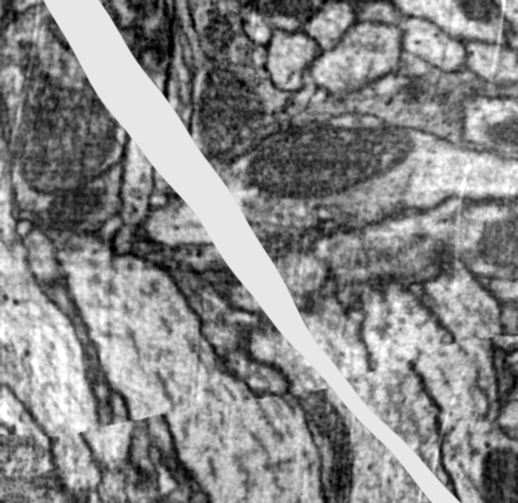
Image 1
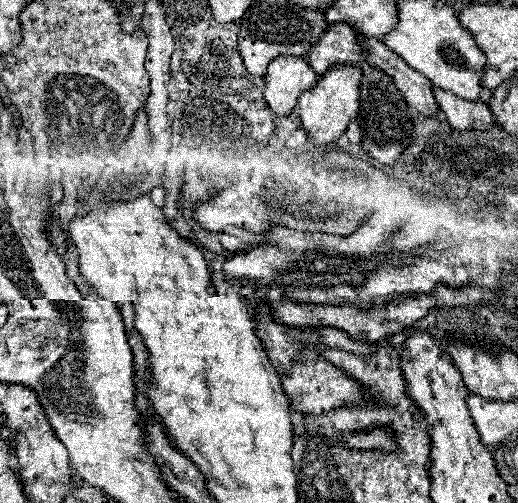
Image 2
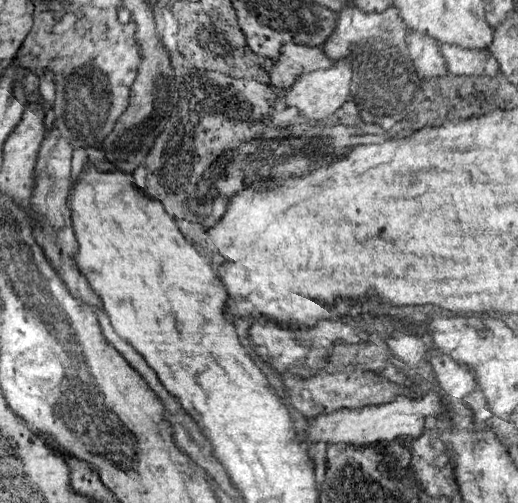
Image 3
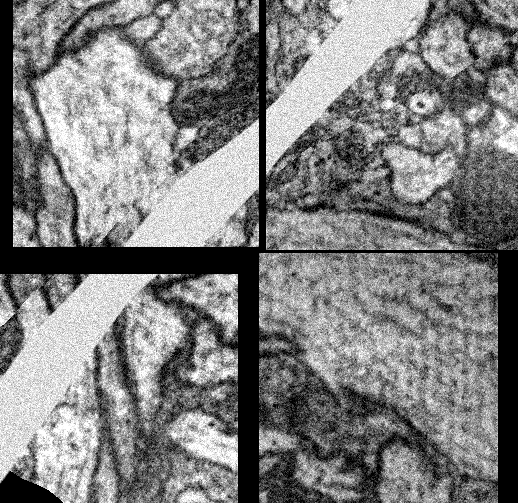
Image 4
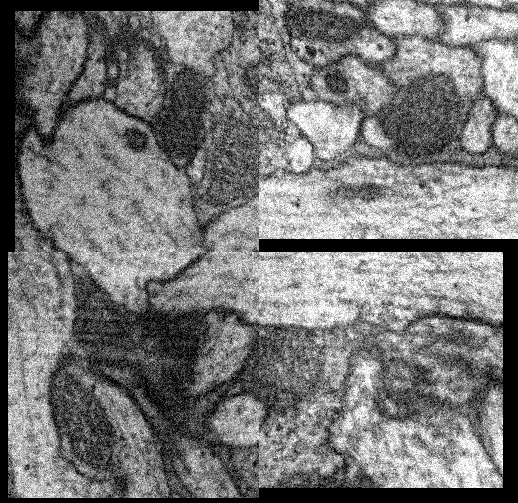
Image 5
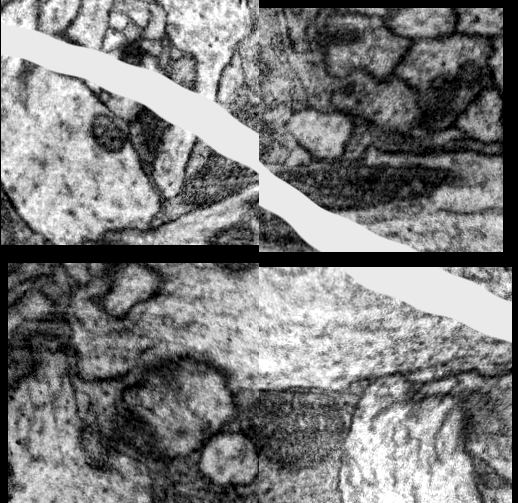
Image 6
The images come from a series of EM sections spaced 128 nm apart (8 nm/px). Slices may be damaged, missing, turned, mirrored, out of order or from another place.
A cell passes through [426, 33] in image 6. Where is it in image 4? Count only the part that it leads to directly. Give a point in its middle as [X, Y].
[504, 88]

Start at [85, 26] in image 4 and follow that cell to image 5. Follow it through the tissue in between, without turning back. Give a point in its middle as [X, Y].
[90, 85]

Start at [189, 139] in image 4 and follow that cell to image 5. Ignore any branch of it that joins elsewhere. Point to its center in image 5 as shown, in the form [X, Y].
[196, 170]

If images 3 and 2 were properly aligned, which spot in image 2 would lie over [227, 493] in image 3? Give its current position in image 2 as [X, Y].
[211, 492]

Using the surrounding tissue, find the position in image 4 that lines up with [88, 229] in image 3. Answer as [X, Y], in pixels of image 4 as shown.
[85, 124]

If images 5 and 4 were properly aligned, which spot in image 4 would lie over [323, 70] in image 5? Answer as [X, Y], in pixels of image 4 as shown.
[435, 128]

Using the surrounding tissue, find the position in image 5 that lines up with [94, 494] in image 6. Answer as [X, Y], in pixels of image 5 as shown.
[85, 483]

